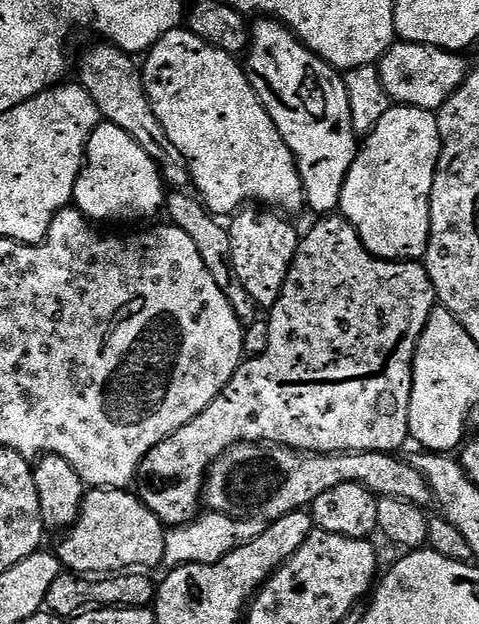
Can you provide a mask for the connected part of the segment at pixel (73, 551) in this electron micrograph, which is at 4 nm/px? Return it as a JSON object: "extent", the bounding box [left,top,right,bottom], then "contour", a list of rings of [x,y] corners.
{"extent":[56,489,167,577],"contour":[[[90,489],[82,501],[82,511],[78,520],[69,528],[66,540],[56,547],[56,554],[63,568],[69,569],[79,577],[109,577],[115,573],[126,573],[131,569],[150,569],[146,567],[163,566],[162,558],[166,548],[167,528],[158,520],[156,513],[138,500],[130,489]]]}

